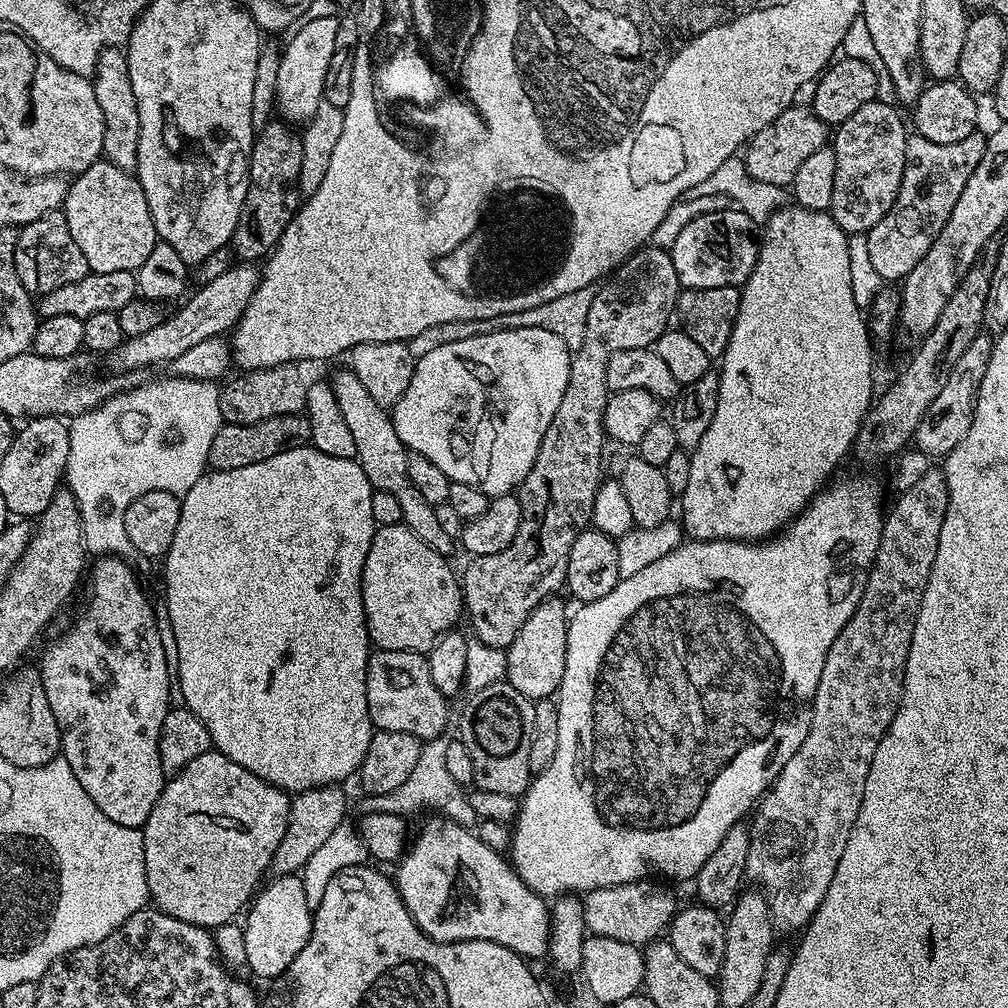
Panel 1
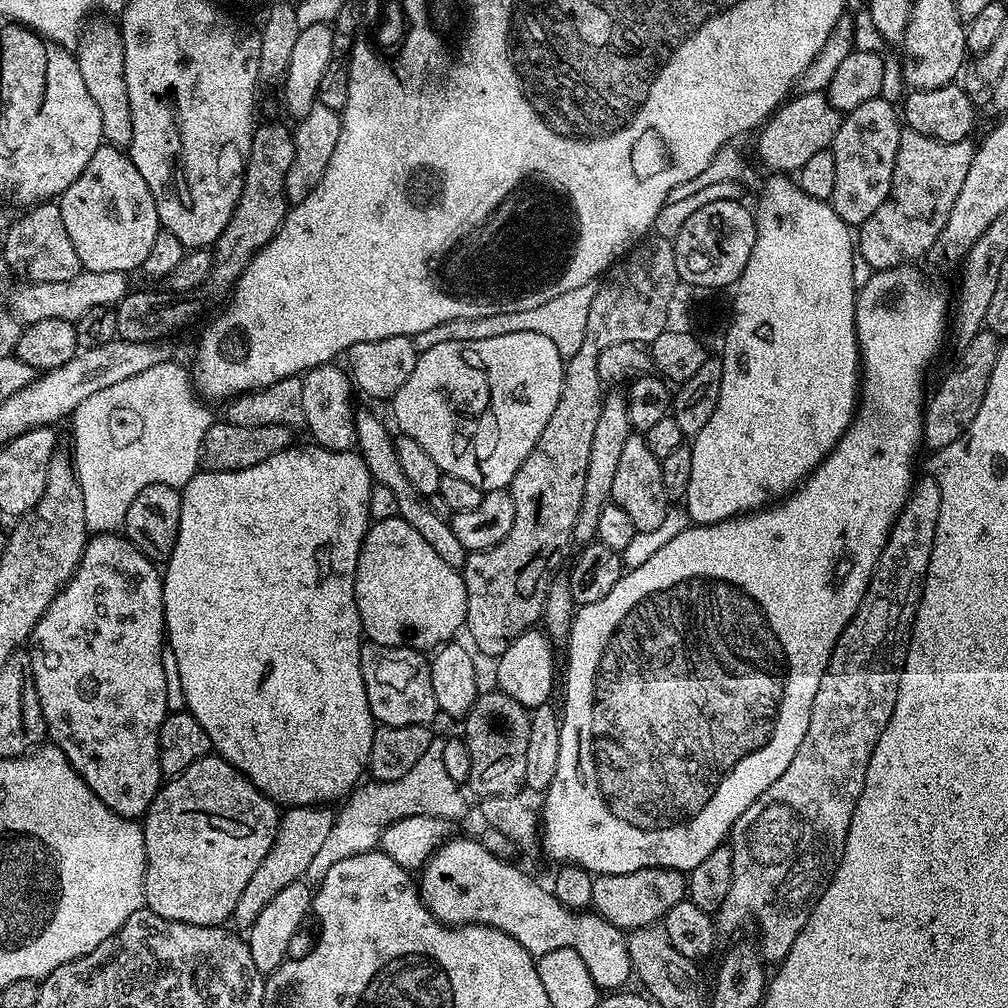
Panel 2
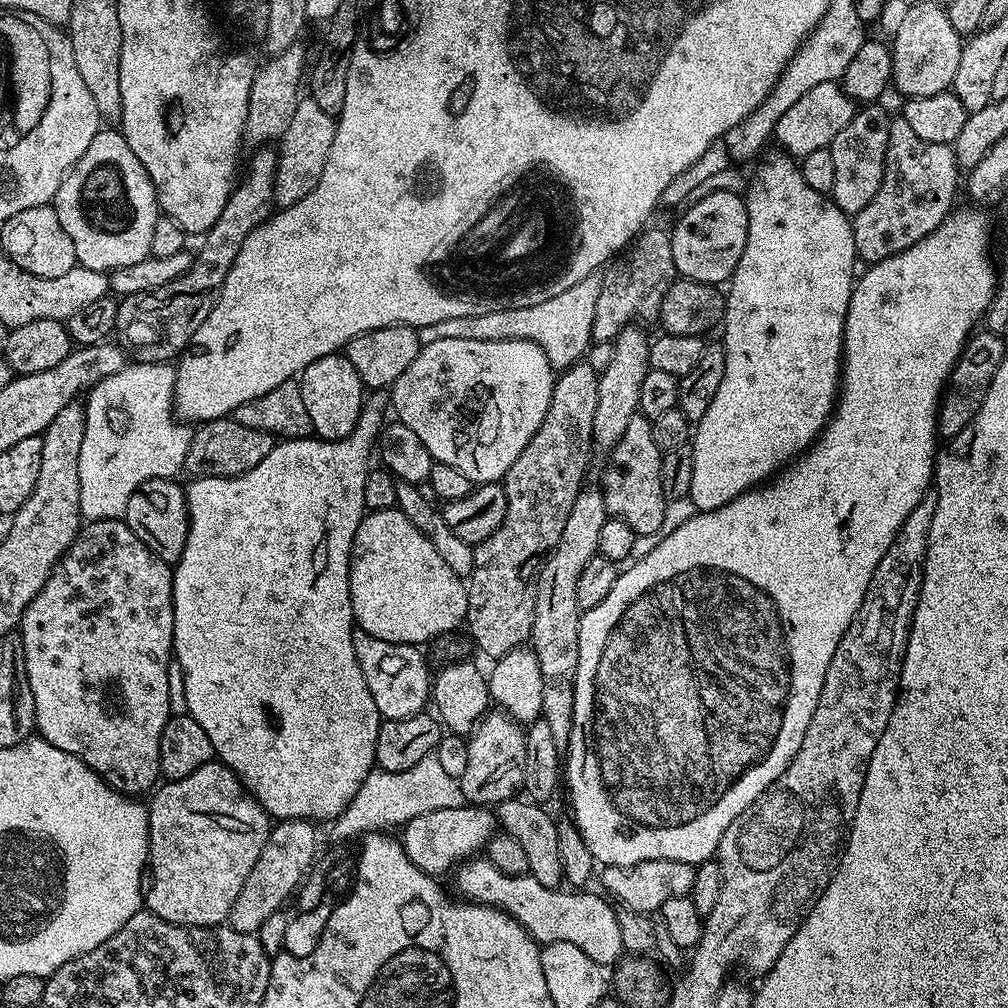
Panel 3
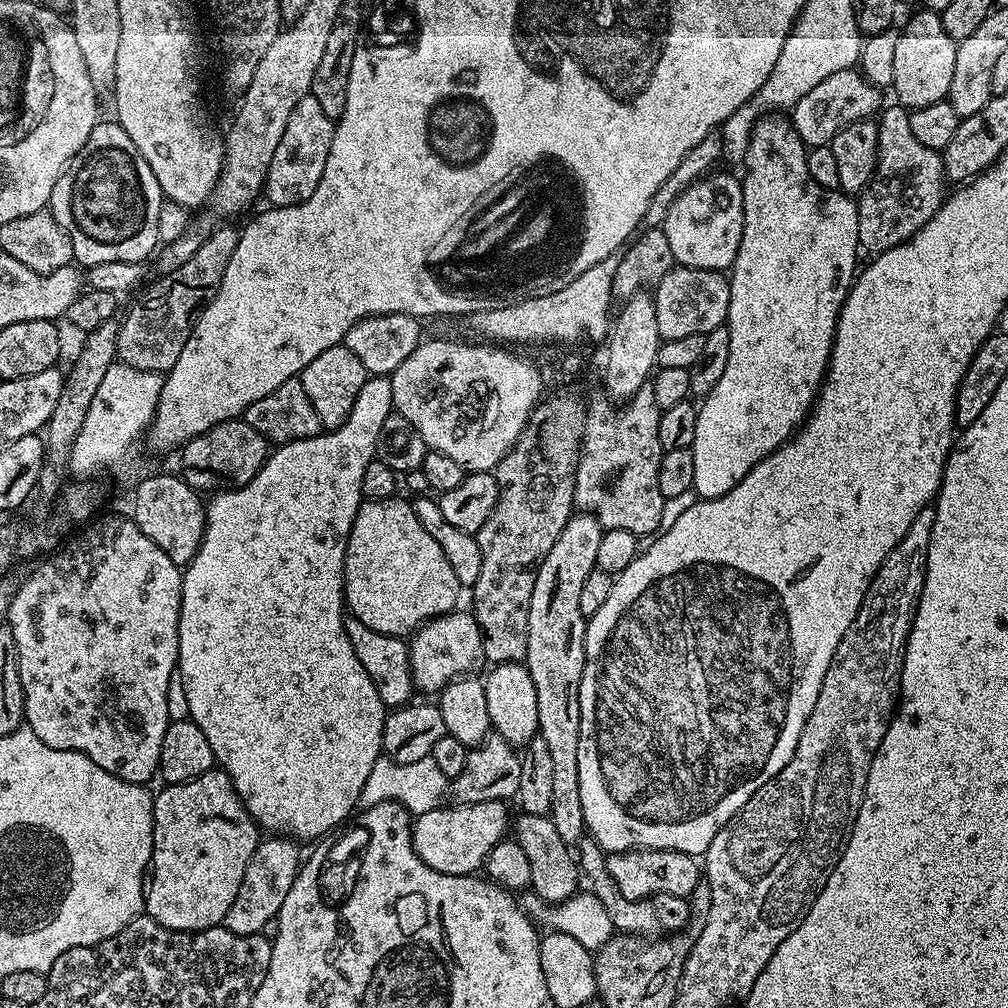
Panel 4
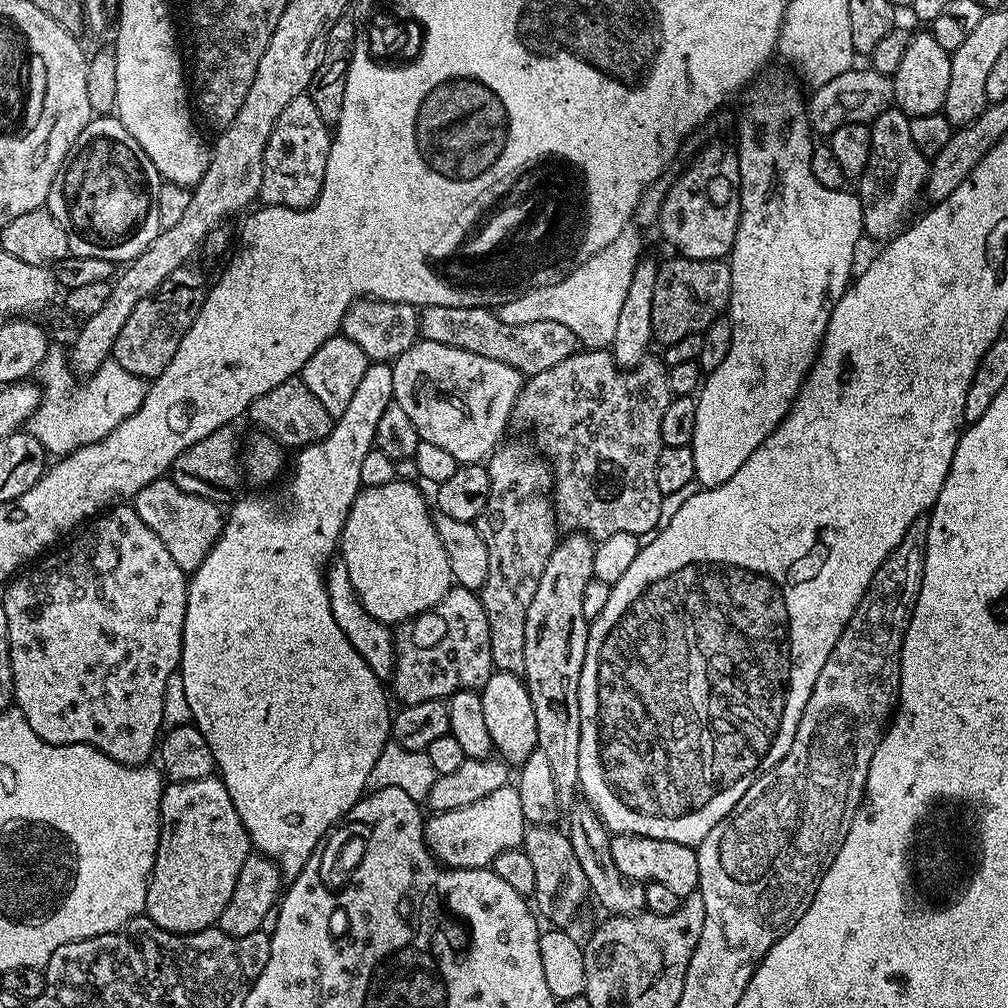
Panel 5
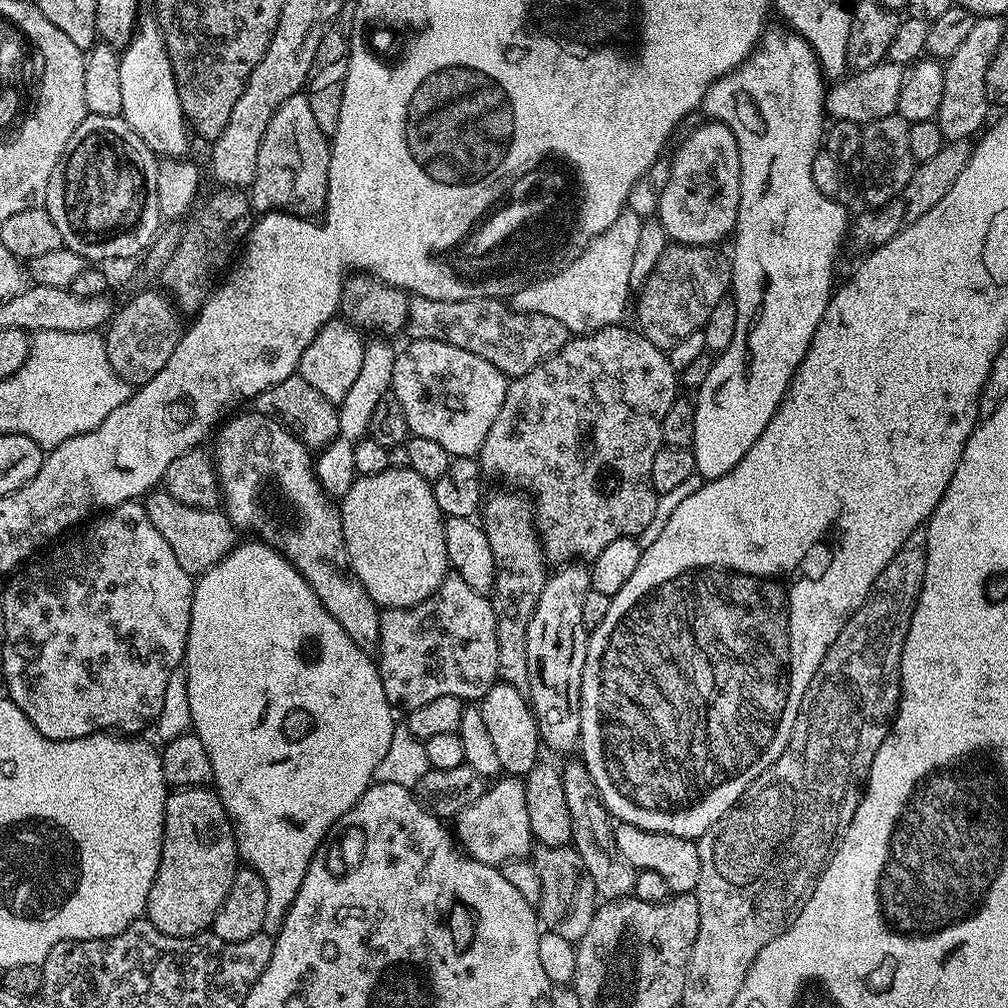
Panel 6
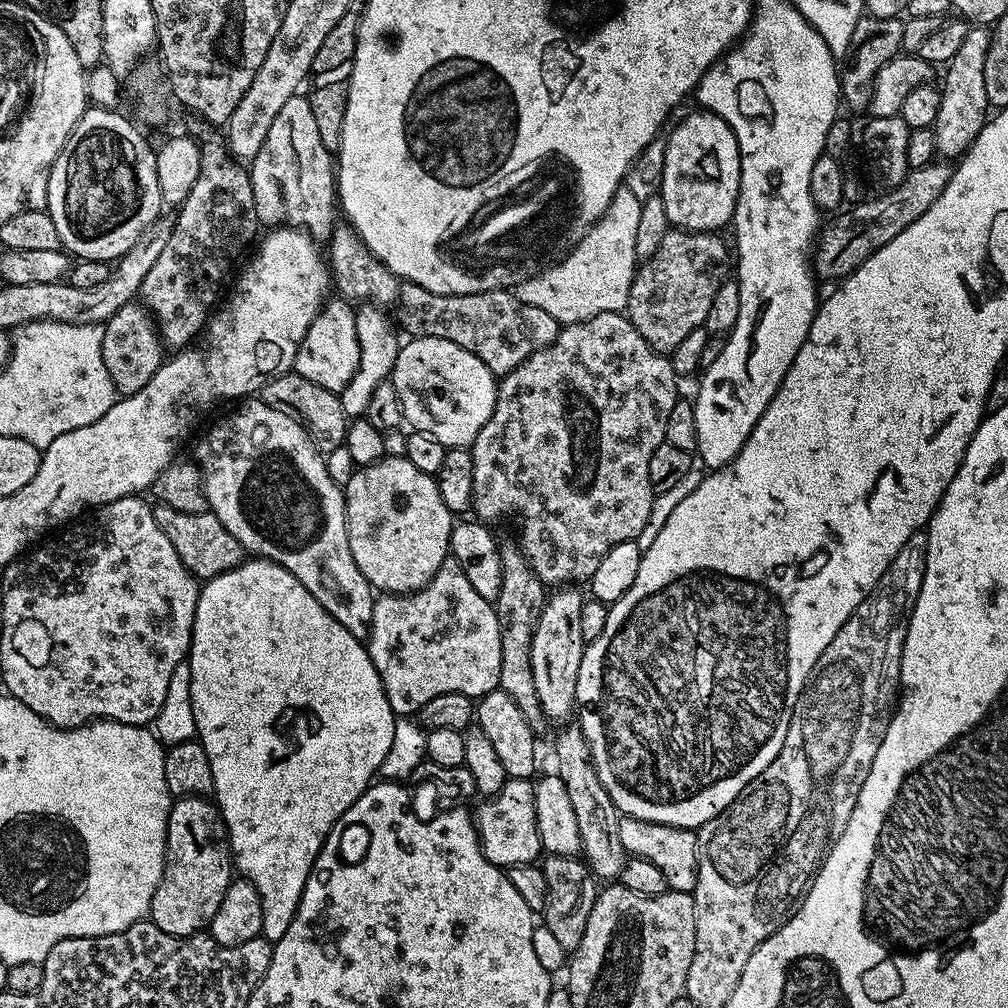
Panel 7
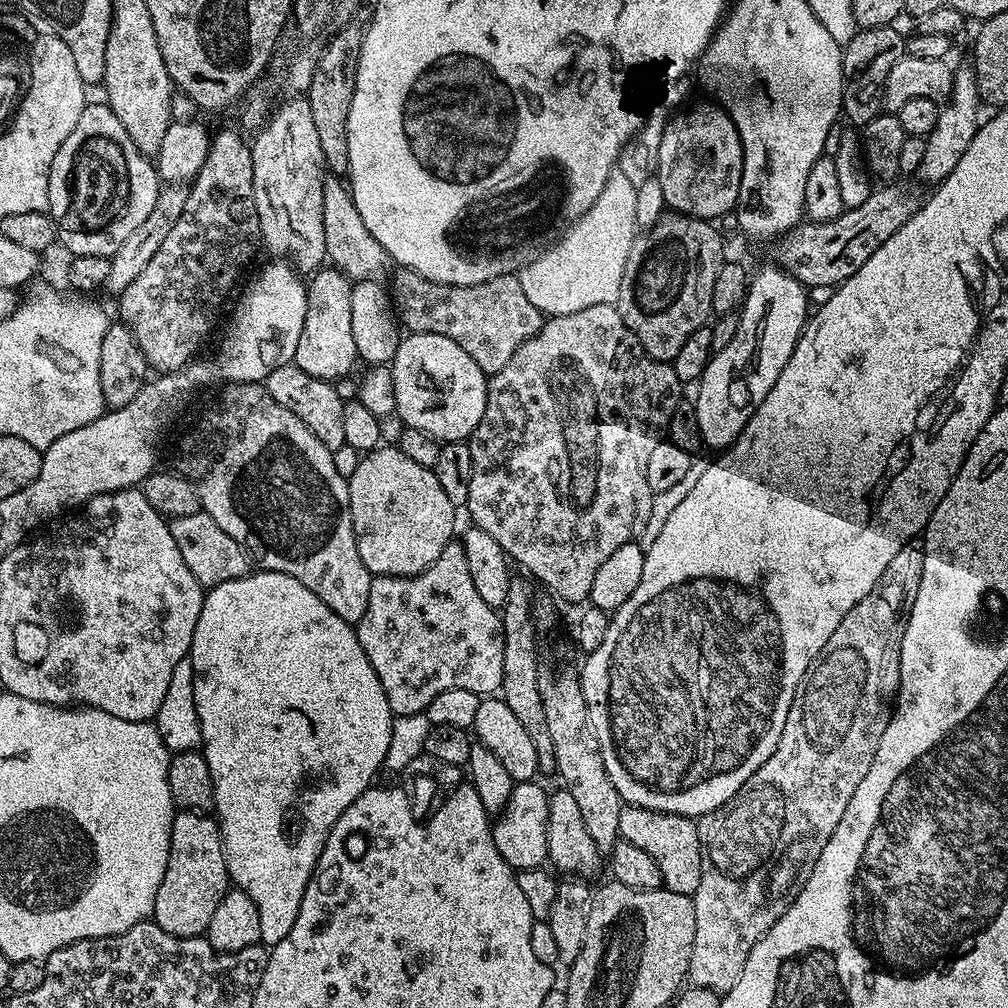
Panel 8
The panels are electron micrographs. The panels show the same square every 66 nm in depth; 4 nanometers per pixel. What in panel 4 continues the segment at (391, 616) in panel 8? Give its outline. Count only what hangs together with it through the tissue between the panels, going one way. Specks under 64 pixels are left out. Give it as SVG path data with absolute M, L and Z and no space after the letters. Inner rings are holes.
M453 610L444 616L436 616L411 633L408 653L412 683L419 691L421 688L424 692L438 694L450 681L475 673L475 668L485 663L482 630L476 617L471 611L460 611Z

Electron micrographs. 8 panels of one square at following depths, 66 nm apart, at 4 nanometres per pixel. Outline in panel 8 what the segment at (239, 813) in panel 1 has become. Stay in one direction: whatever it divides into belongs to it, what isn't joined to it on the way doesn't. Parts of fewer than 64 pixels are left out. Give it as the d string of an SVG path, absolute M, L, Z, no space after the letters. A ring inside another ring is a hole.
M200 810L177 811L172 818L166 874L162 874L162 886L158 886L158 894L154 898L154 923L166 930L166 934L204 936L210 926L210 918L214 918L214 910L218 910L218 902L222 902L229 888L219 823Z

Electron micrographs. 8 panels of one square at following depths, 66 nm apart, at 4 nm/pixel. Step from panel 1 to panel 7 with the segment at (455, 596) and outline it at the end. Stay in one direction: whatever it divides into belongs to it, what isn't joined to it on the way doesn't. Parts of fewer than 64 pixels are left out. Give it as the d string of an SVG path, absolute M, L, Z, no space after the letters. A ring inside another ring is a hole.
M388 454L378 462L357 467L342 487L350 554L354 554L354 566L362 570L366 582L380 594L411 594L425 588L430 578L438 574L442 562L449 559L454 523L454 514L442 502L435 476L418 470L403 454Z

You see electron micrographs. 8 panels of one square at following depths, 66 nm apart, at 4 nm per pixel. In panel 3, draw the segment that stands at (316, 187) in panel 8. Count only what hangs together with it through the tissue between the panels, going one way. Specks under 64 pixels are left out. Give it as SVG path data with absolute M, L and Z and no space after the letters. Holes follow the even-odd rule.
M301 98L294 110L294 118L290 118L290 126L286 126L283 136L278 141L276 158L276 177L274 178L274 201L280 208L288 208L296 204L314 186L318 186L318 178L322 178L322 170L326 166L326 158L330 154L330 146L334 146L336 120L318 102L311 98Z

